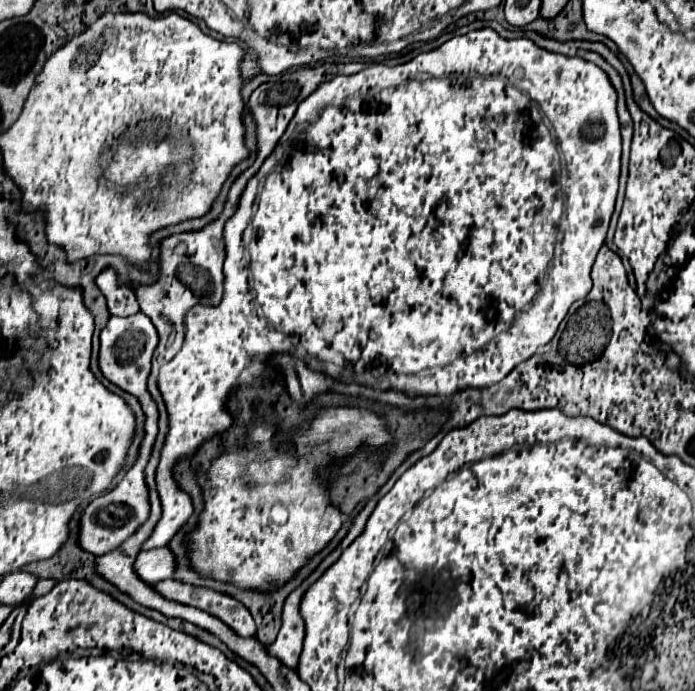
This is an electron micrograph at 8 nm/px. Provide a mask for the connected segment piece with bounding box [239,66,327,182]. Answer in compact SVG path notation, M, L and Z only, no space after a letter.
M323 66L319 68L299 68L297 72L287 72L287 74L281 74L277 80L271 80L271 82L263 82L261 86L257 86L249 98L249 110L257 122L257 158L255 158L255 164L251 168L245 170L245 174L239 178L247 182L247 178L251 178L255 174L255 170L261 166L261 162L265 160L267 154L271 154L271 150L275 148L277 140L281 138L281 134L285 132L291 116L295 114L297 110L297 104L301 102L301 98L309 96L317 86L319 82L325 82L327 80L327 70Z

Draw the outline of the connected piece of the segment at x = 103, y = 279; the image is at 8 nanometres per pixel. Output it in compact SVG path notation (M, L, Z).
M105 268L105 270L97 276L97 286L101 288L103 294L109 294L111 290L119 288L119 284L121 284L119 274L117 274L117 270L113 270L113 268Z

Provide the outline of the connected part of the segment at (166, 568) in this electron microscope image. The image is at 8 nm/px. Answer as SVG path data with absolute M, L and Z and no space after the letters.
M155 548L149 552L141 552L137 558L137 574L145 578L145 582L161 582L173 578L177 572L175 554L169 548Z

